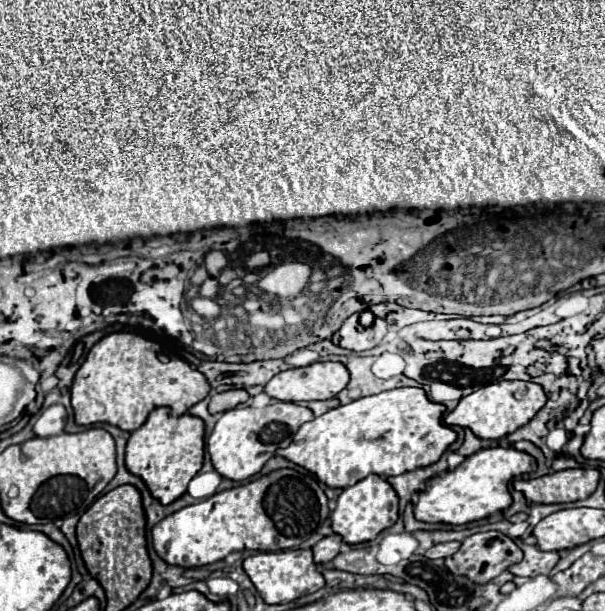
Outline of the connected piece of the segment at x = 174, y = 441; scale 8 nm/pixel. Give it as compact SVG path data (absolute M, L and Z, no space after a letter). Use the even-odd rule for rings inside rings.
M157 407L149 413L147 421L131 433L127 441L125 463L133 475L141 477L147 483L155 499L159 499L163 505L169 505L187 491L187 483L201 469L203 451L205 451L205 427L199 417L193 417L189 413L173 417L169 415L167 407Z

